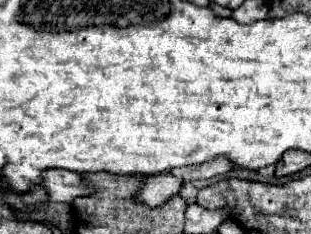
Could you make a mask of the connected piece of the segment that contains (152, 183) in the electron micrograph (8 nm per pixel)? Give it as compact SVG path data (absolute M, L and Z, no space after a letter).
M162 173L162 175L150 175L150 177L142 177L144 187L140 191L140 201L148 203L150 207L158 207L158 203L164 203L166 199L170 199L170 195L176 195L182 187L182 181L174 175Z

